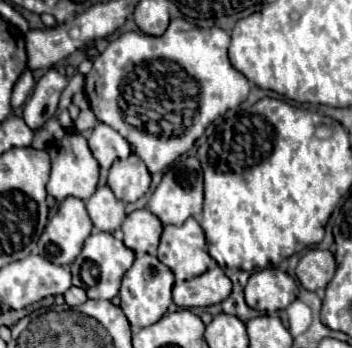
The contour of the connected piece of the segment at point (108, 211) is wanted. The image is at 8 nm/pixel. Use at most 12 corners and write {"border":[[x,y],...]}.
{"border":[[99,187],[85,205],[97,231],[113,233],[125,203]]}

